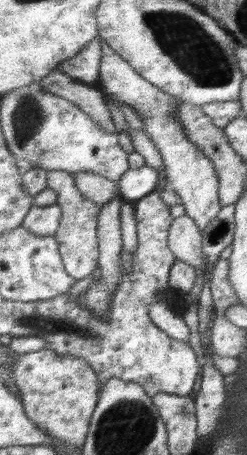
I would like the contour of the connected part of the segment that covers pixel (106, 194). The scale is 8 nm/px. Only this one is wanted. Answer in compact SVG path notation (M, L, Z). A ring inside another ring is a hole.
M77 172L73 175L75 187L83 197L97 203L99 207L117 196L117 183L93 172Z

